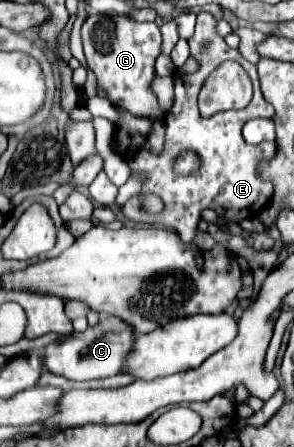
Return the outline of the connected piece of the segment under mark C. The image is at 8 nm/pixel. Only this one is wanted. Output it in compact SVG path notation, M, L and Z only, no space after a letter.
M101 316L101 320L95 326L89 326L85 332L73 332L49 344L45 348L45 368L69 380L95 380L115 376L123 370L127 352L133 350L133 344L135 332L129 328L129 324L125 324L125 320L117 320L115 316Z

